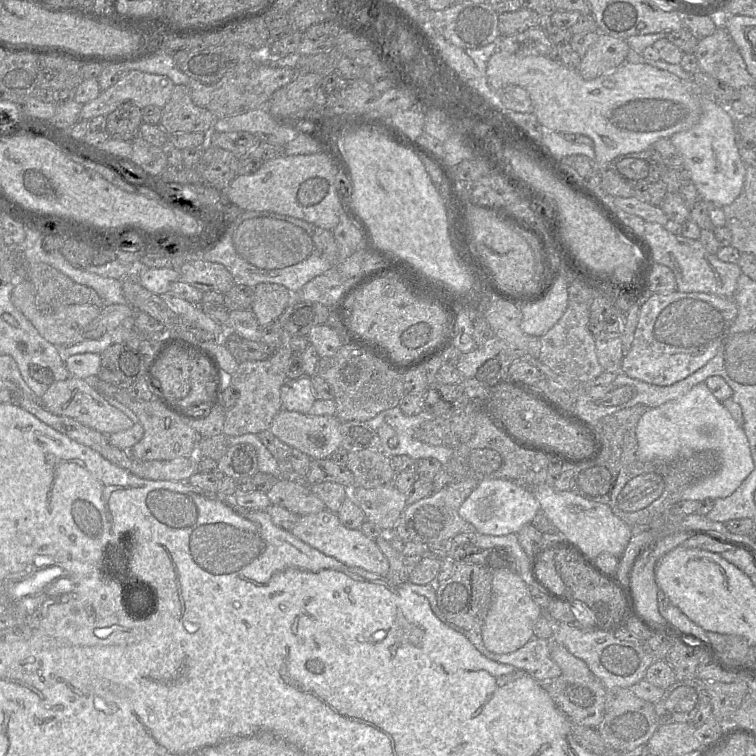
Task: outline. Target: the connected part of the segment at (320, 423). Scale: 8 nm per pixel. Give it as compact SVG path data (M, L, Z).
M281 409L269 430L311 459L326 459L341 445L341 422L335 415L309 415Z

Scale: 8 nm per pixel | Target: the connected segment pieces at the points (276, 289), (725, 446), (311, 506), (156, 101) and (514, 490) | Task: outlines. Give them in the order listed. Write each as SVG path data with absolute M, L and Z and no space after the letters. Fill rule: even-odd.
M259 283L253 287L251 310L261 327L276 321L290 303L291 292L283 285Z
M698 383L681 397L650 408L641 416L636 426L637 459L648 463L671 462L682 447L697 440L698 436L708 446L713 473L688 487L682 494L682 500L703 501L729 497L753 472L755 465L742 425L734 420L705 383Z
M279 479L266 493L271 505L287 509L297 516L318 513L326 509L325 504L307 484L298 484L289 479Z
M130 70L127 75L119 79L111 87L101 91L97 98L83 104L80 119L91 120L99 115L107 116L125 102L132 102L141 109L149 105L162 109L168 102L174 86L175 84L168 76L140 70Z
M486 479L478 483L459 508L460 517L472 524L476 533L504 536L517 534L530 524L540 510L538 500L531 488L509 479Z

